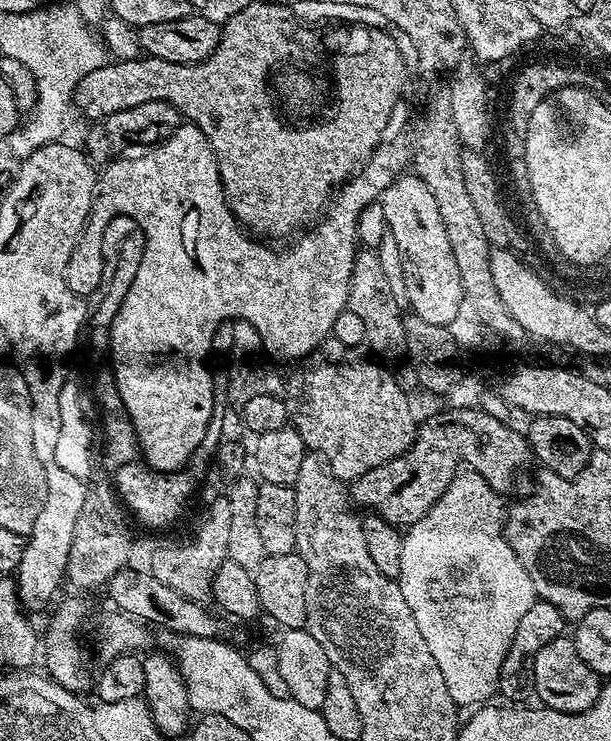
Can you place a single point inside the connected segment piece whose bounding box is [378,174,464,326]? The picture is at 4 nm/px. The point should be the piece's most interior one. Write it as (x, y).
(433, 286)

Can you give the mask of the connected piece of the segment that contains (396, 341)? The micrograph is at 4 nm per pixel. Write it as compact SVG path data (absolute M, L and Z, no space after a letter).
M357 251L356 265L350 278L347 309L358 314L359 320L362 321L365 327L364 344L373 357L384 362L389 362L388 360L403 361L407 357L405 313L398 306L398 302L394 302L394 294L384 277L382 262L378 262L375 251Z

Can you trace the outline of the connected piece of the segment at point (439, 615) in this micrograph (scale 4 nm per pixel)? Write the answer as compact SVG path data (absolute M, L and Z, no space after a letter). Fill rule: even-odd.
M471 470L457 471L452 477L450 486L446 486L446 494L438 498L438 502L418 522L414 522L403 533L402 542L402 566L398 583L402 590L402 598L410 606L410 614L414 614L414 622L418 622L418 630L422 638L426 638L426 646L430 646L430 654L434 654L434 662L438 662L438 670L442 670L442 679L446 681L446 690L450 690L450 698L461 709L471 709L473 706L484 706L489 703L491 696L497 695L498 674L502 670L502 658L506 658L506 650L510 650L510 642L514 642L514 630L518 630L518 622L522 614L530 610L537 602L537 594L534 590L534 582L530 582L530 576L518 562L518 558L508 545L508 539L504 537L505 505L502 503L501 493L496 492L478 473Z

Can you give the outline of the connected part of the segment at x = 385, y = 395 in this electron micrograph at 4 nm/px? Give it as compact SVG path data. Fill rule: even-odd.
M329 338L304 357L297 367L300 369L292 377L287 377L282 395L288 407L291 427L302 434L305 449L319 456L327 464L328 471L341 482L354 481L366 474L366 470L374 470L374 466L382 466L384 462L398 458L416 437L418 419L408 405L408 396L404 393L407 391L399 379L395 375L391 376L383 367L387 368L359 347L351 348Z

